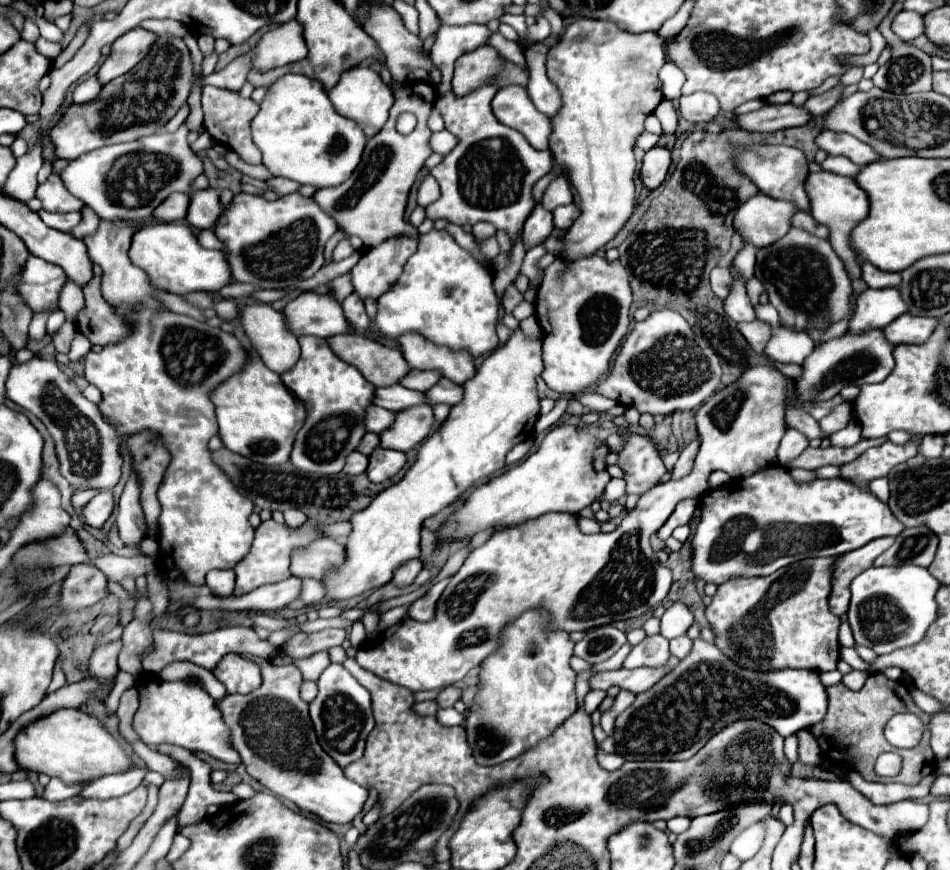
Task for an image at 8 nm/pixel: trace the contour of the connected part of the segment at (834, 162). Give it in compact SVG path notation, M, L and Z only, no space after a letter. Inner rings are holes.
M827 157L823 163L821 163L821 169L823 171L831 171L831 173L837 173L837 175L855 175L861 167L851 163L847 157Z

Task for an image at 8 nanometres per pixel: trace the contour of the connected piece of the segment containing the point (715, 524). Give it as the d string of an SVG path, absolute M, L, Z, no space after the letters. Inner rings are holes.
M781 465L765 467L751 477L735 479L719 489L711 489L701 499L701 521L693 535L693 573L707 581L721 585L731 577L753 577L771 575L773 571L791 565L807 557L829 557L855 551L879 537L897 537L903 531L903 523L895 519L891 509L875 499L869 491L859 491L859 487L843 479L813 479L799 483L791 479L789 471Z

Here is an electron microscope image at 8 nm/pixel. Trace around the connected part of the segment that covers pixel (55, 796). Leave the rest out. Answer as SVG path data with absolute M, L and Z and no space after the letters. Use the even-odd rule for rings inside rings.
M55 779L55 785L47 785L45 787L45 793L43 797L49 799L49 801L61 801L61 799L67 799L67 797L75 797L79 795L79 791L83 791L87 783L75 783L75 785L65 785L61 779Z

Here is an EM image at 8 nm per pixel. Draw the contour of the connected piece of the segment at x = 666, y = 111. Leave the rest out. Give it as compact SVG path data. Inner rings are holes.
M663 101L657 109L655 109L655 115L657 119L661 121L663 125L663 133L665 135L675 135L677 131L677 123L679 123L679 115L677 115L677 109L673 105L673 101Z

